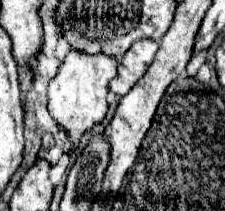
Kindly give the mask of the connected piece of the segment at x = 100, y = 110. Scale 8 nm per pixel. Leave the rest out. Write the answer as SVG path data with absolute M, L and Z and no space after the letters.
M71 49L59 67L57 75L49 83L49 113L59 123L61 129L65 129L71 135L73 145L79 143L79 137L91 129L95 123L99 123L107 113L107 93L109 93L109 81L117 75L117 59L113 55L105 53L83 53L77 49Z

